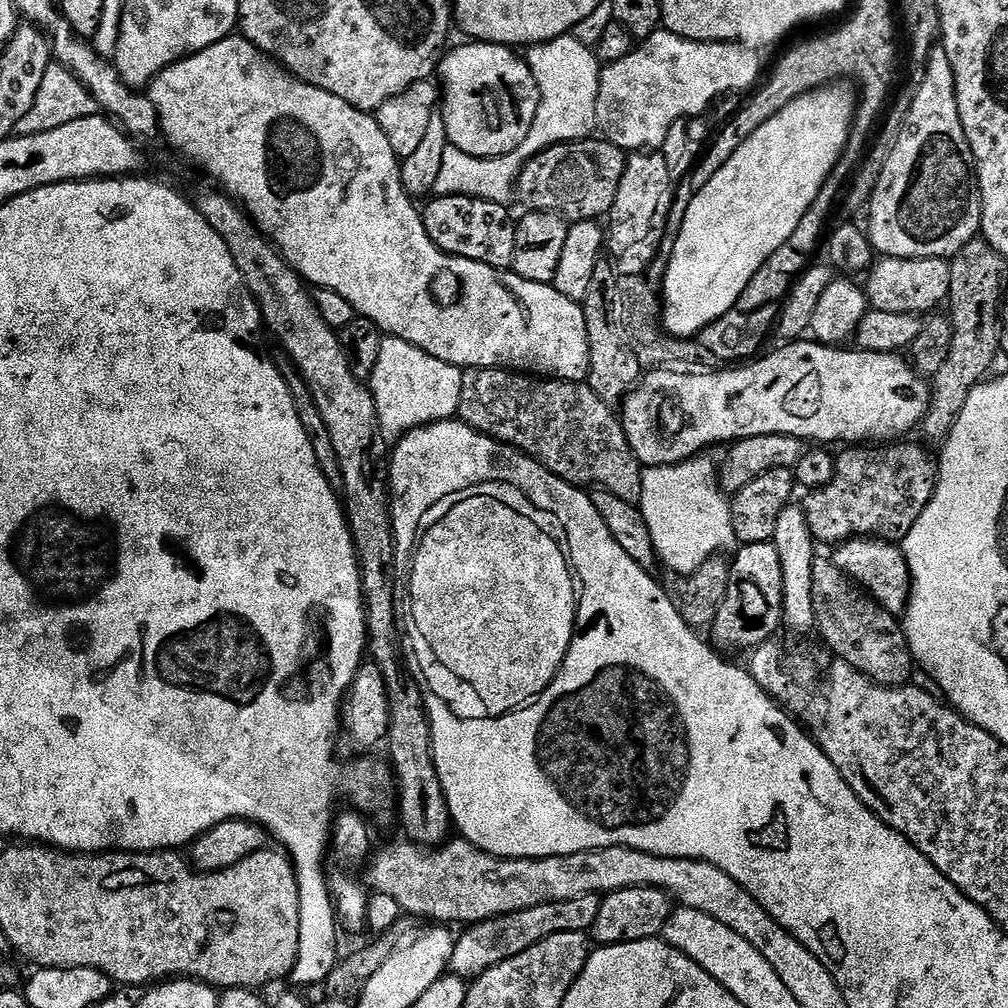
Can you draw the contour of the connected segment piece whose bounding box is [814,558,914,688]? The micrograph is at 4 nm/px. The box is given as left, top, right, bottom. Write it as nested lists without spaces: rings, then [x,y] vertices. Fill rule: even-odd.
[[[817,558],[814,562],[814,610],[815,631],[828,643],[835,659],[846,661],[866,678],[887,688],[899,688],[911,681],[908,679],[912,668],[914,672],[914,661],[901,621],[851,580],[835,559]]]

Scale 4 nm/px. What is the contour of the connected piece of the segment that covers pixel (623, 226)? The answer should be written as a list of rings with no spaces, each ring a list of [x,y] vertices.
[[[636,150],[627,157],[613,208],[606,215],[606,248],[609,253],[613,252],[613,257],[624,256],[651,238],[656,215],[659,214],[660,207],[662,212],[669,203],[674,192],[672,187],[674,181],[670,166],[666,166],[663,151]]]

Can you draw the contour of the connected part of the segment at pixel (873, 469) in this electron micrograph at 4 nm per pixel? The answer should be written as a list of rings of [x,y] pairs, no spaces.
[[[888,442],[883,446],[848,446],[843,450],[844,453],[839,453],[836,456],[836,473],[831,482],[826,486],[809,491],[805,500],[802,500],[802,507],[806,514],[806,522],[810,522],[810,530],[812,535],[816,537],[821,545],[832,544],[831,546],[839,546],[846,540],[853,538],[879,538],[882,540],[891,540],[893,542],[903,541],[904,537],[908,535],[909,530],[914,526],[914,522],[918,522],[918,518],[922,518],[922,510],[928,508],[930,498],[936,489],[936,482],[938,479],[938,460],[935,455],[931,456],[925,445],[920,444],[904,444],[908,442]]]

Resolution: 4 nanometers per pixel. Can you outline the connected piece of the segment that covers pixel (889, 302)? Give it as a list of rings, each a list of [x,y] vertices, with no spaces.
[[[890,258],[877,259],[867,273],[866,295],[872,308],[886,310],[890,314],[910,312],[928,314],[948,299],[950,290],[950,264],[948,260],[934,258]]]

